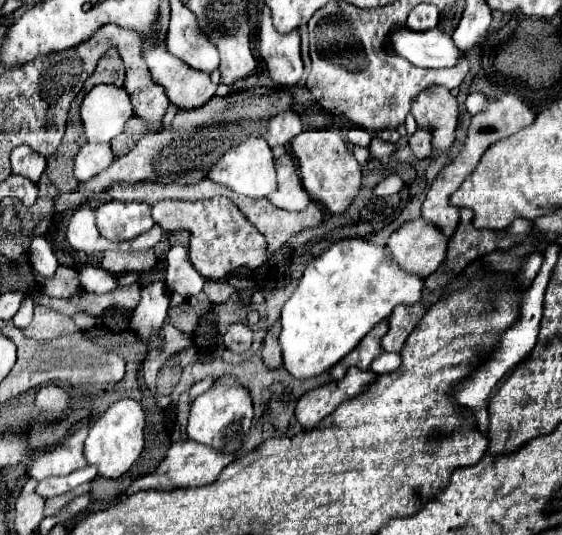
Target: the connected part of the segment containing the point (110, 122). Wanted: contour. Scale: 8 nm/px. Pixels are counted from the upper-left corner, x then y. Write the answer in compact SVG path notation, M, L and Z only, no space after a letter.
M97 84L85 94L79 114L87 142L111 142L123 132L125 122L133 116L133 108L123 88Z

